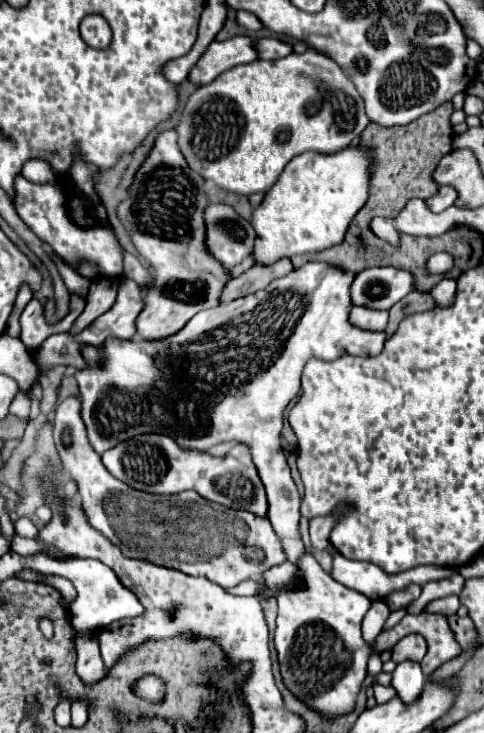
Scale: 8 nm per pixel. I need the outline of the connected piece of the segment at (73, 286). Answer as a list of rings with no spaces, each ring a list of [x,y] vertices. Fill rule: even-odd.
[[[53,257],[51,261],[53,261],[53,263],[55,263],[55,265],[57,266],[58,271],[62,276],[68,291],[70,293],[77,293],[78,295],[81,295],[81,297],[87,299],[91,282],[80,276],[72,268],[61,261],[59,257]]]

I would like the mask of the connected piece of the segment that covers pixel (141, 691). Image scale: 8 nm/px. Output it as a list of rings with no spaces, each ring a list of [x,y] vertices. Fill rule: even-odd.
[[[143,675],[135,681],[133,693],[149,703],[159,703],[161,699],[165,699],[165,683],[159,675]]]

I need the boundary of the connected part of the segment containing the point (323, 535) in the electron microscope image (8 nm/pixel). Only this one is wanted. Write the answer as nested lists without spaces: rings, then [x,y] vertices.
[[[325,515],[325,517],[315,517],[309,521],[309,533],[311,533],[311,547],[313,549],[327,549],[329,545],[329,533],[335,527],[335,523],[341,517],[337,515]]]

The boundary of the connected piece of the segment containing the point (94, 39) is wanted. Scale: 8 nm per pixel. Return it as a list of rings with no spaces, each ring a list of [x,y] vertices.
[[[87,15],[81,21],[79,30],[85,43],[95,49],[105,49],[112,40],[112,31],[109,23],[101,15]]]

